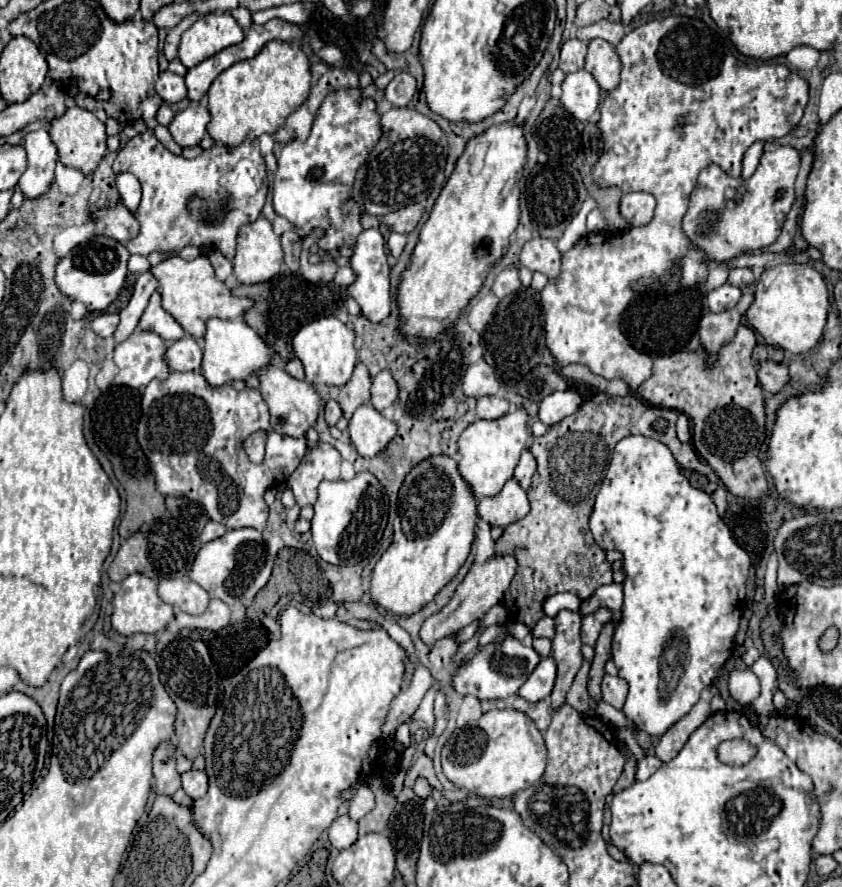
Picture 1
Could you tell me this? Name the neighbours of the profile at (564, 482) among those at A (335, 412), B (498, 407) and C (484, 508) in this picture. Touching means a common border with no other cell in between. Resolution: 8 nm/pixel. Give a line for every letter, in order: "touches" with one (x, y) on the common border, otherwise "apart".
A: apart
B: apart
C: touches (525, 515)

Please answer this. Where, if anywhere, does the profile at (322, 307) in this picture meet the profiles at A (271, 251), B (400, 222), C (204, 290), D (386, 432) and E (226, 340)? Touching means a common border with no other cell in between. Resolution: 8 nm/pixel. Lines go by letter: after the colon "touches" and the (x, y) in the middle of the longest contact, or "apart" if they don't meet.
A: touches (259, 282)
B: apart
C: touches (243, 296)
D: apart
E: touches (261, 336)

